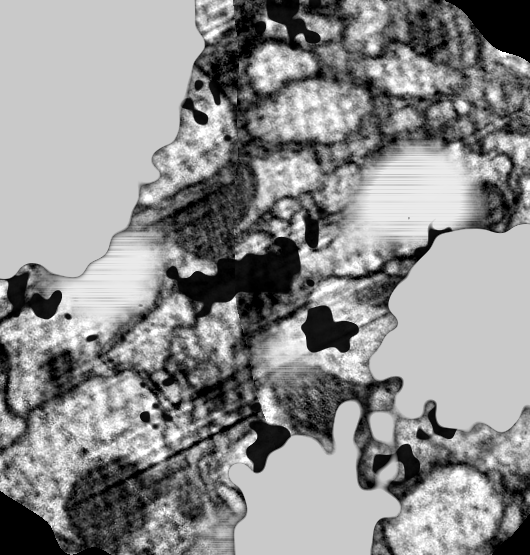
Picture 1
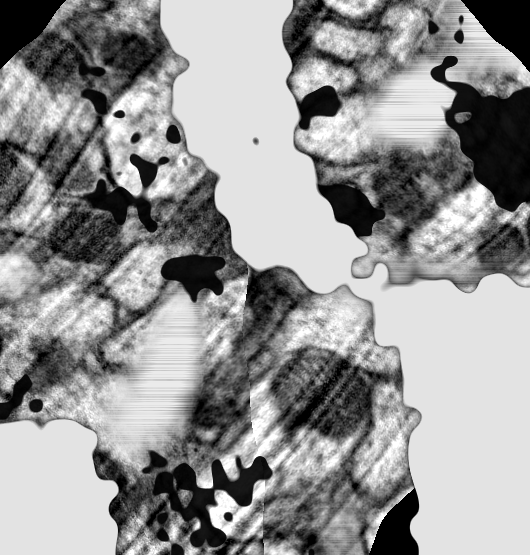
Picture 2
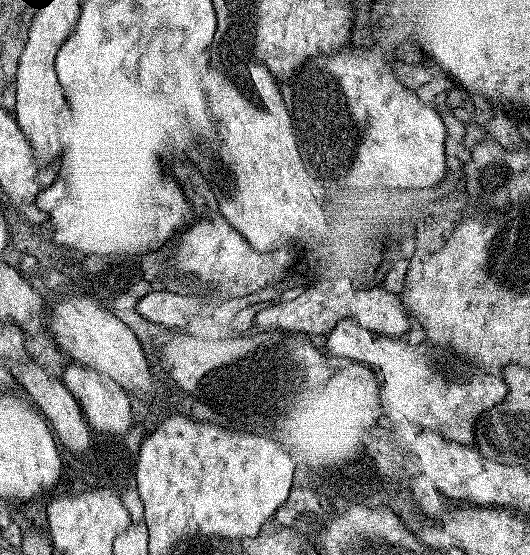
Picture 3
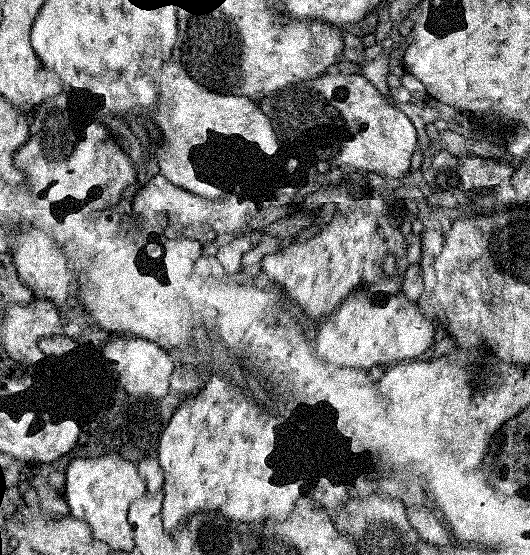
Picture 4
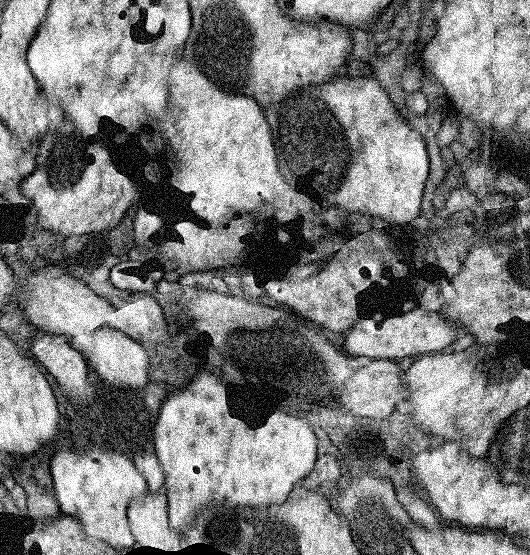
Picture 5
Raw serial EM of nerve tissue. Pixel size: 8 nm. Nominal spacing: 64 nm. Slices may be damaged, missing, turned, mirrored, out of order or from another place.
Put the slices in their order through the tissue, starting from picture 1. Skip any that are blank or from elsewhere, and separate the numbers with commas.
1, 2, 3, 5, 4

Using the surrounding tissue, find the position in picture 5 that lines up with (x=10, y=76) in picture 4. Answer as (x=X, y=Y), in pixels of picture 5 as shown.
(x=12, y=100)

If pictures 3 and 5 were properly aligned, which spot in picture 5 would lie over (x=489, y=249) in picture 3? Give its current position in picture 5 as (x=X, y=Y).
(x=508, y=271)

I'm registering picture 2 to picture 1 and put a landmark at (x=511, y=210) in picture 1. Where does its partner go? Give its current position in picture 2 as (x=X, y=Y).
(x=525, y=251)

